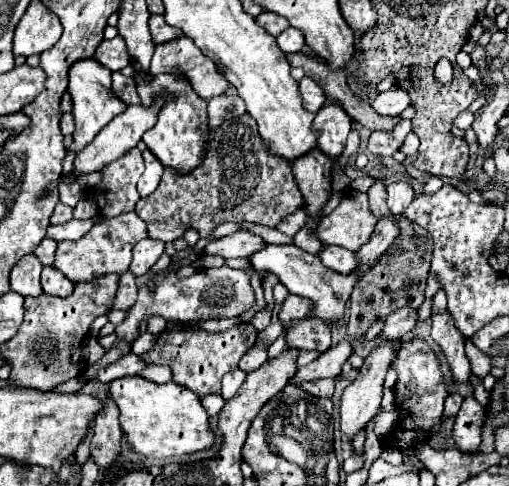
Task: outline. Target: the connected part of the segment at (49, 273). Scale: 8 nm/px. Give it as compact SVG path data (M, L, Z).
M44 267L44 271L42 271L42 289L48 295L70 297L72 291L74 291L74 283L66 281L66 277L62 277L62 273L58 273L54 267Z

